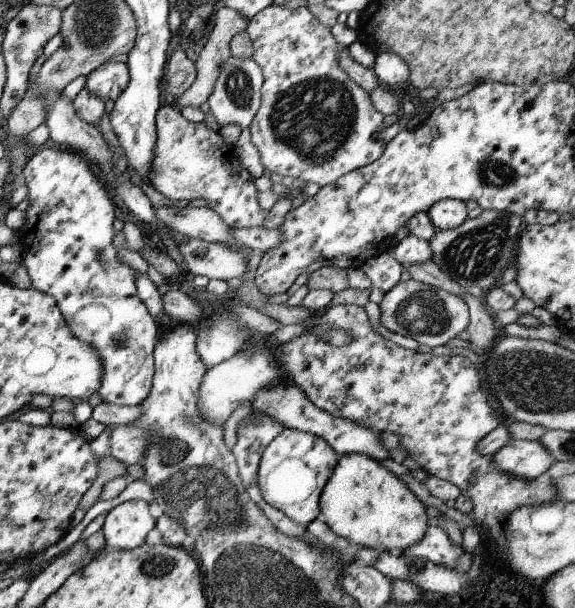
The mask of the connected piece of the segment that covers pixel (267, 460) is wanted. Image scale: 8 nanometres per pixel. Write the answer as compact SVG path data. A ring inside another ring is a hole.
M284 429L270 445L262 451L258 463L258 487L262 499L282 511L294 523L308 527L320 517L320 495L326 487L334 467L338 463L338 453L320 437L312 433L300 433L294 429Z

